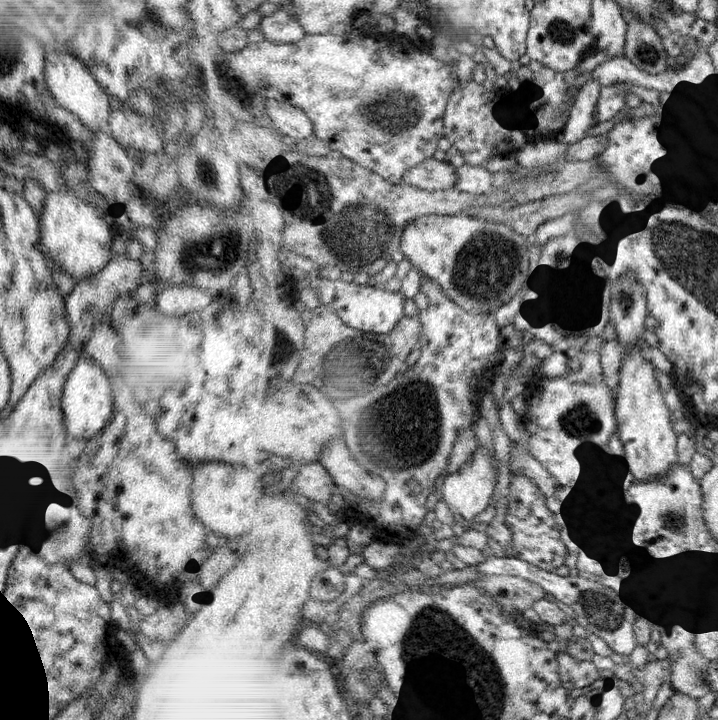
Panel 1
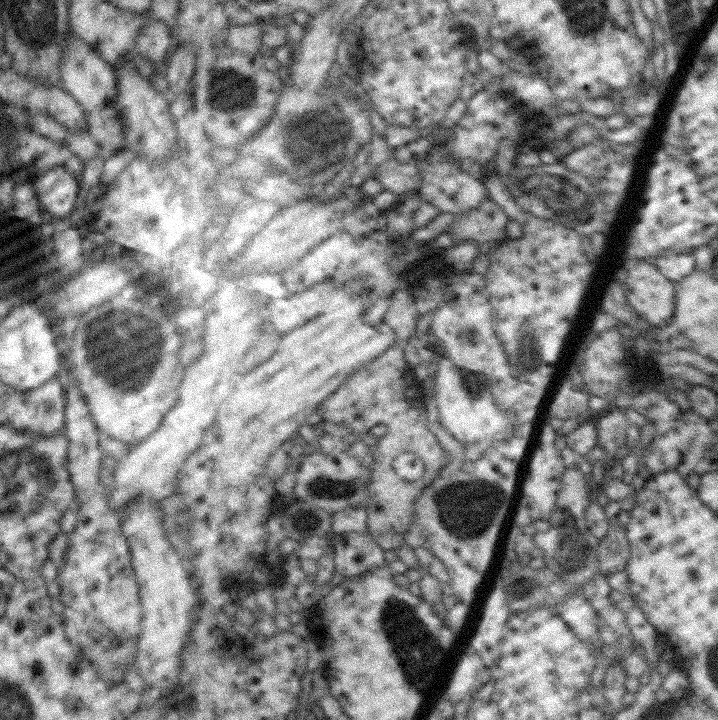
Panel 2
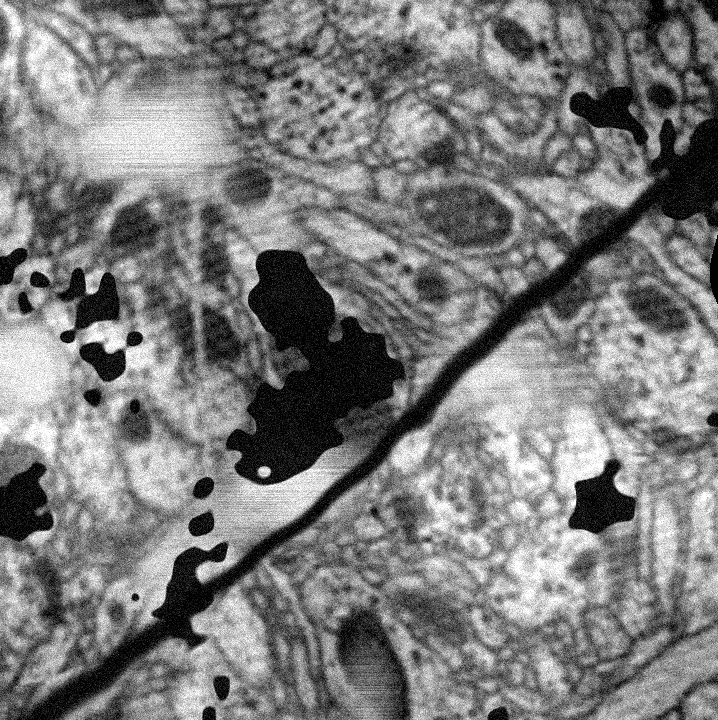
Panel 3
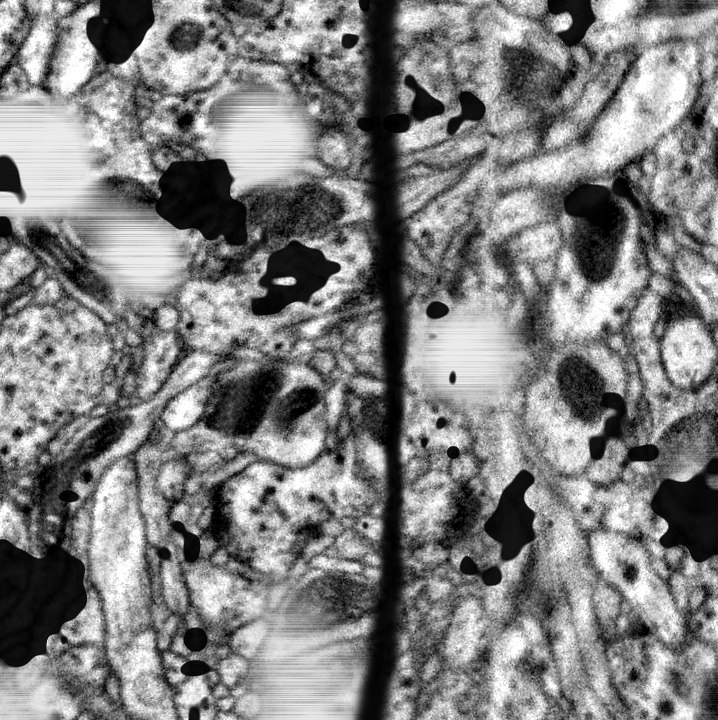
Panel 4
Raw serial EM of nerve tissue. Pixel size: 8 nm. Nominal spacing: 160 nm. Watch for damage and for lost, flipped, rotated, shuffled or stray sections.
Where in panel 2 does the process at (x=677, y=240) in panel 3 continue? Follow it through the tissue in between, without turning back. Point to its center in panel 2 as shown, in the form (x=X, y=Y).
(x=649, y=293)

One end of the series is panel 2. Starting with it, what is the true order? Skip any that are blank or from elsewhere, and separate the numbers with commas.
2, 4, 3, 1

